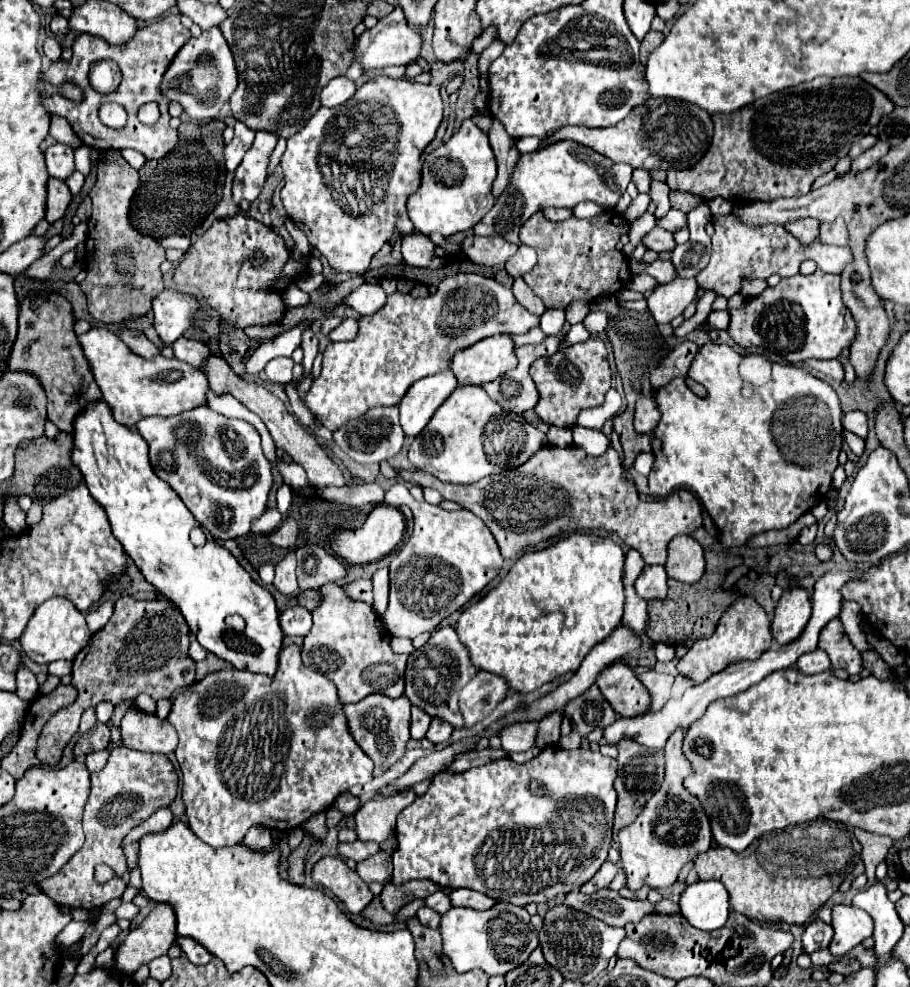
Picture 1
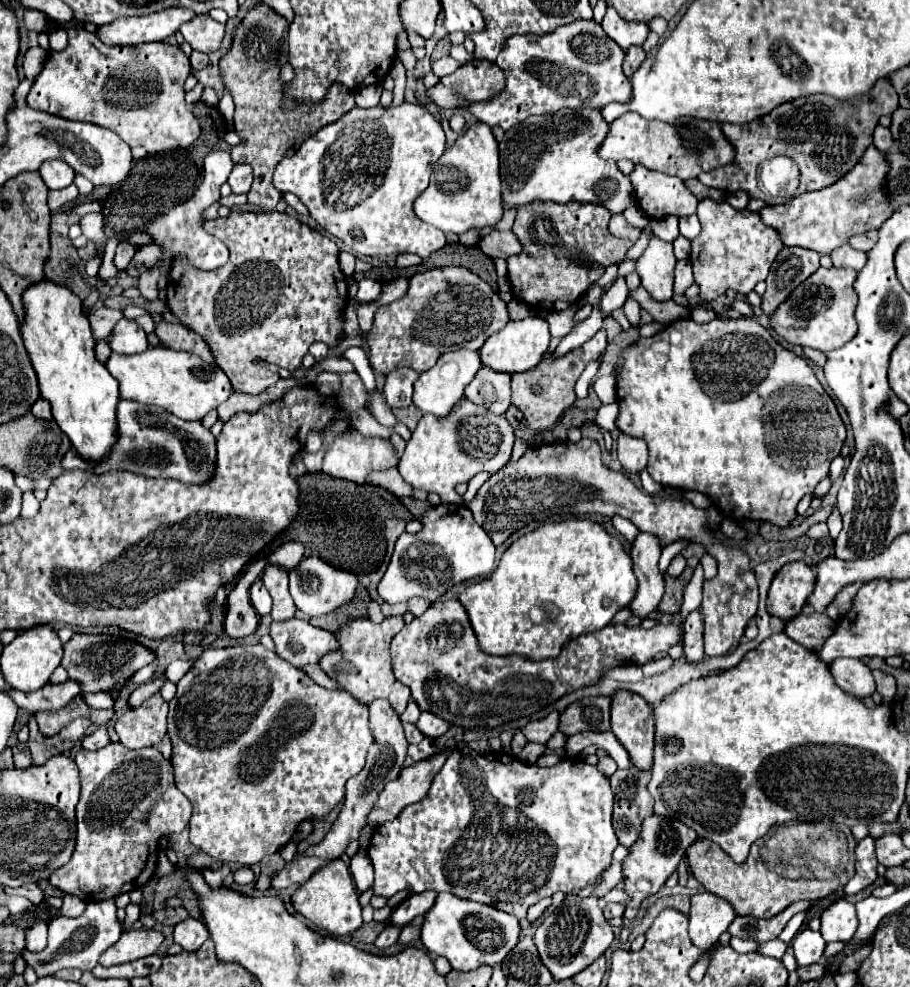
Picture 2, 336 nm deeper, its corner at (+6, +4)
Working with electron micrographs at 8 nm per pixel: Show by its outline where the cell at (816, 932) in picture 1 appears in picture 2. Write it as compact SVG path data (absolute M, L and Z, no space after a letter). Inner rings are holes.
M805 928L793 938L793 952L795 952L795 958L797 958L799 966L819 962L823 950L825 950L825 940L819 932L813 932L813 930Z

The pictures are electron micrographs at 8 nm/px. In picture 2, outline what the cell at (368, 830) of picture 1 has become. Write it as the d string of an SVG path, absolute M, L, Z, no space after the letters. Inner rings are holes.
M439 756L415 762L413 766L407 766L401 770L401 776L393 782L389 782L383 792L379 794L377 804L367 816L367 824L371 828L379 828L381 824L395 820L399 812L409 806L419 802L421 798L427 796L433 776L439 772Z

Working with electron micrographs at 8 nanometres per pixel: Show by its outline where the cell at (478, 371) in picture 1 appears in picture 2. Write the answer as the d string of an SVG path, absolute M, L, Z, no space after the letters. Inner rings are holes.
M529 316L523 320L515 320L509 322L503 330L495 332L493 336L489 336L489 340L481 346L479 356L481 356L481 364L489 366L497 372L507 372L507 374L515 374L515 372L525 372L529 368L535 368L539 364L539 360L543 358L543 354L549 348L549 326L543 318L537 316Z

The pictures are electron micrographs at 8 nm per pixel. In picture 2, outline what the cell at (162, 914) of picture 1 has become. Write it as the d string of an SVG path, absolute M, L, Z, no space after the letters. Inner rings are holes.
M149 928L127 930L121 934L117 944L113 944L113 948L109 948L101 954L99 964L115 966L115 964L145 958L149 954L155 954L157 948L161 946L161 942L163 942L163 934L157 930L149 930Z

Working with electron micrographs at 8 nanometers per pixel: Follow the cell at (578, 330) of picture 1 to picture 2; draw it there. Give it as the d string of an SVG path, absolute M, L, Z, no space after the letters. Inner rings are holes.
M621 276L615 280L615 284L607 291L607 293L601 299L601 314L603 318L611 316L613 310L621 308L625 304L628 295L628 287L625 281L625 277Z

